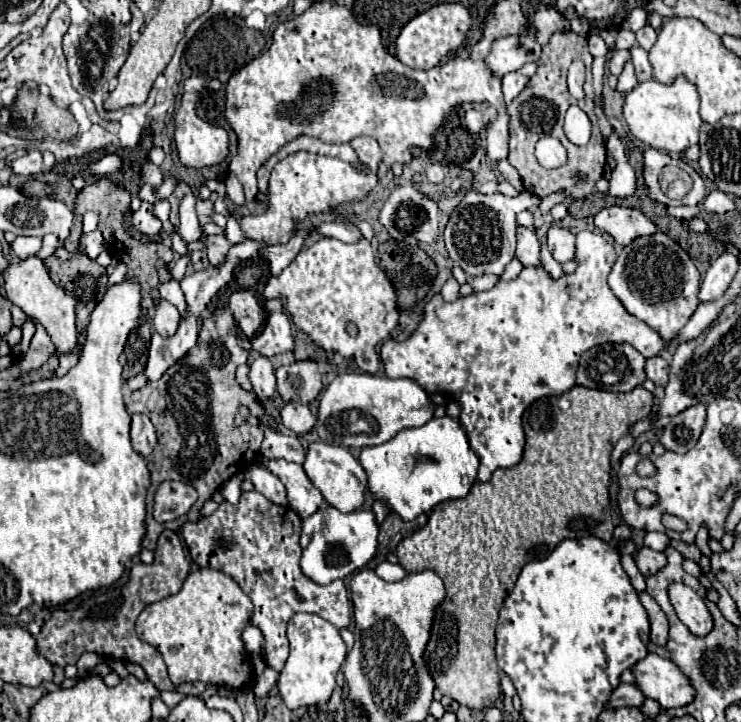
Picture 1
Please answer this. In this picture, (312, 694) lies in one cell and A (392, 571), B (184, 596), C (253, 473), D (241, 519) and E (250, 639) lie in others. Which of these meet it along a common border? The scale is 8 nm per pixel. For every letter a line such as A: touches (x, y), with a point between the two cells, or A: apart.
A: apart
B: apart
C: apart
D: touches (287, 625)
E: apart

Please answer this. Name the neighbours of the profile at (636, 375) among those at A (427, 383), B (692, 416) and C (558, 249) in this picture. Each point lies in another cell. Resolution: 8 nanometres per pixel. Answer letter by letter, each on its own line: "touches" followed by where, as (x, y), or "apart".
A: touches (605, 343)
B: apart
C: apart

